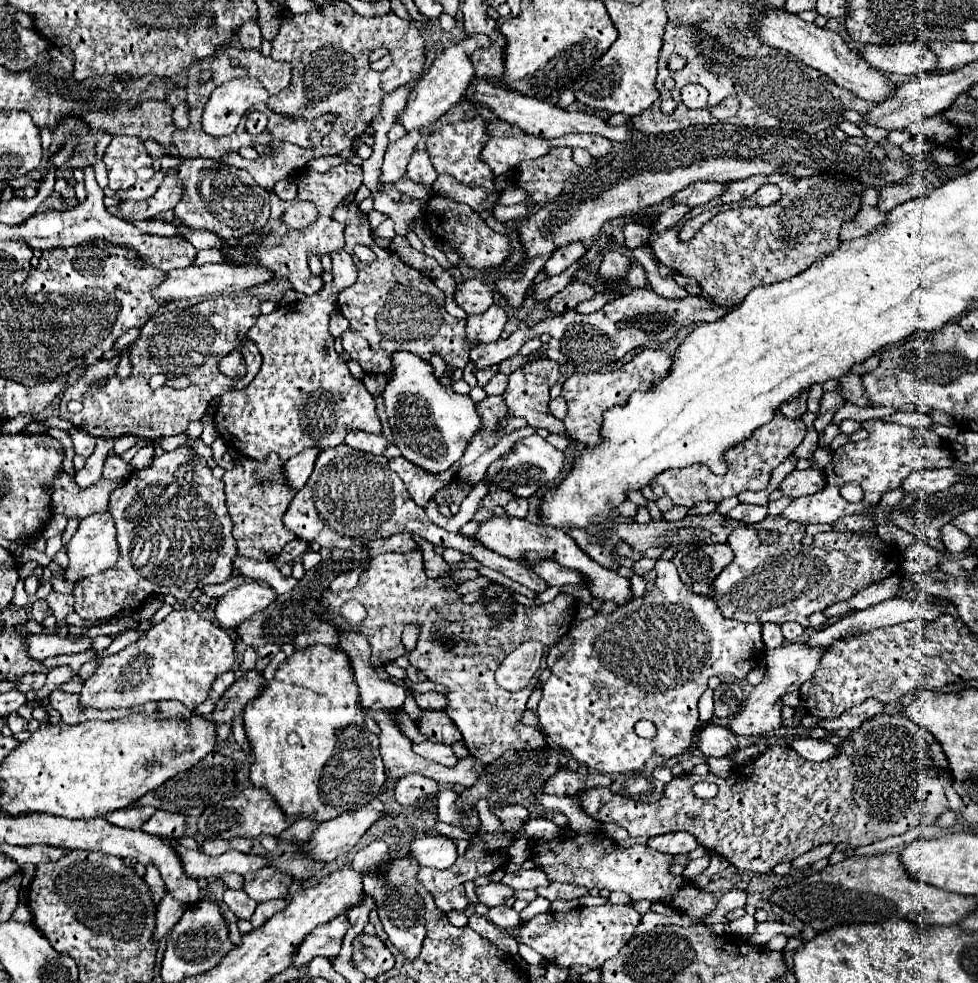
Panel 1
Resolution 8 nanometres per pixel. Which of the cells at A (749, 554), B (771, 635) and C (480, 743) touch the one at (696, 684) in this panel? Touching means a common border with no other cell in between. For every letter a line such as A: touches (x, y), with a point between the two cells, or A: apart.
A: touches (732, 618)
B: touches (762, 638)
C: touches (570, 627)

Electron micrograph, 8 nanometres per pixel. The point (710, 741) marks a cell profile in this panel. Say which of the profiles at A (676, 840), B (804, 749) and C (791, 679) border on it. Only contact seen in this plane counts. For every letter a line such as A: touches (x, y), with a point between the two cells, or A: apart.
A: apart
B: apart
C: touches (731, 729)

